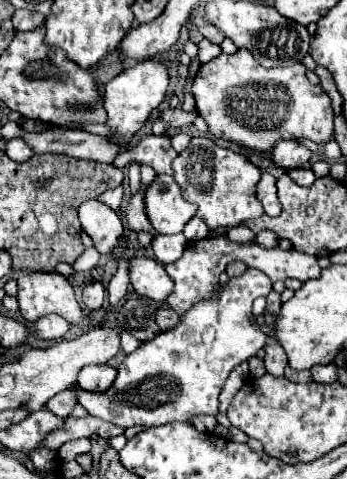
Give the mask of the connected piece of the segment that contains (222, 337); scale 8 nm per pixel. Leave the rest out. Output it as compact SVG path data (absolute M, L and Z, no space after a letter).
M247 270L239 278L231 278L219 296L199 302L181 316L173 330L157 334L151 342L143 342L139 350L129 354L119 366L111 390L91 394L73 386L79 404L95 418L129 428L129 426L161 426L169 422L189 422L193 414L217 414L219 394L229 372L241 362L255 356L267 336L259 326L249 322L251 304L257 296L271 292L271 280L259 270Z

